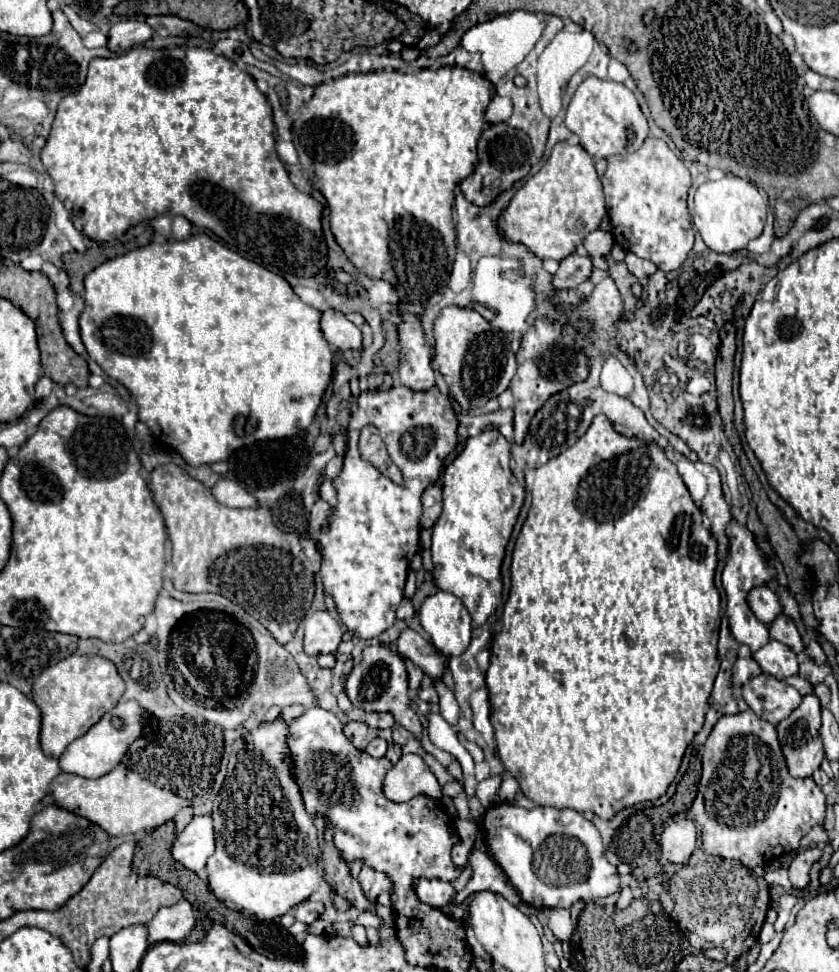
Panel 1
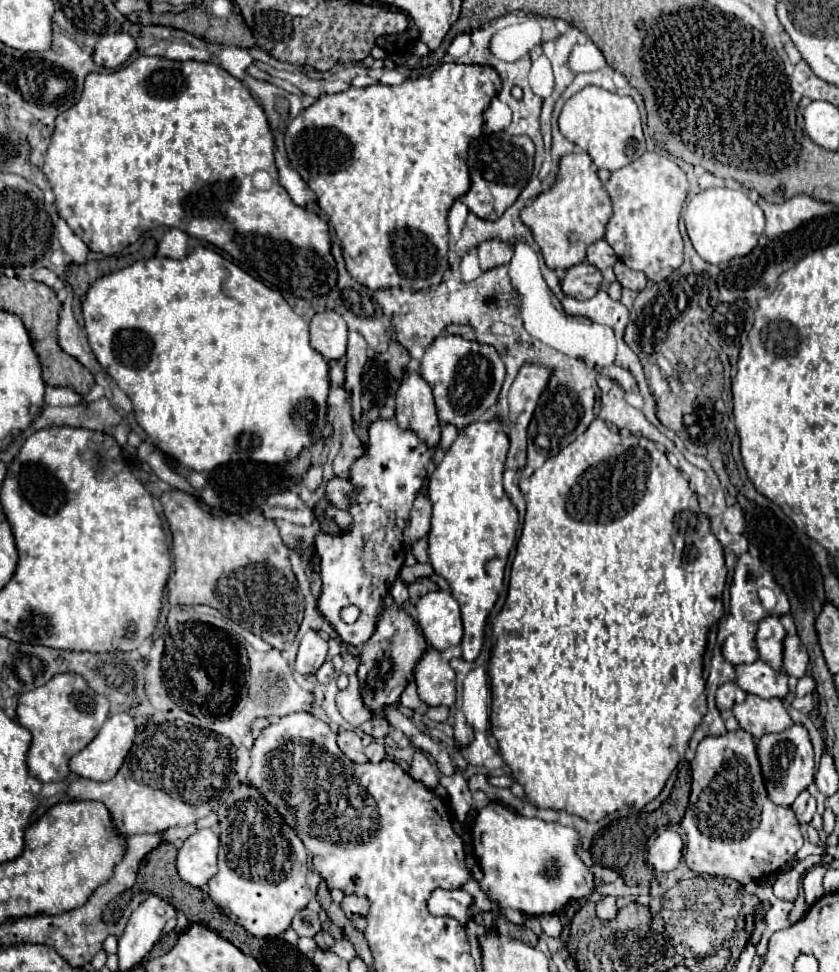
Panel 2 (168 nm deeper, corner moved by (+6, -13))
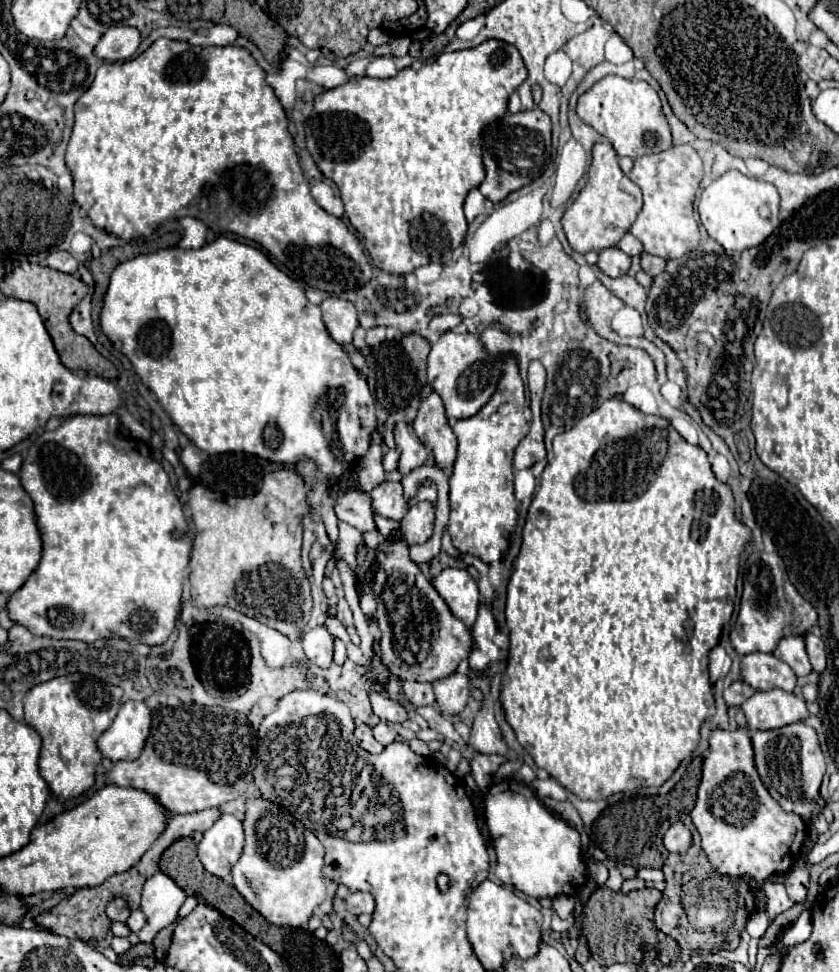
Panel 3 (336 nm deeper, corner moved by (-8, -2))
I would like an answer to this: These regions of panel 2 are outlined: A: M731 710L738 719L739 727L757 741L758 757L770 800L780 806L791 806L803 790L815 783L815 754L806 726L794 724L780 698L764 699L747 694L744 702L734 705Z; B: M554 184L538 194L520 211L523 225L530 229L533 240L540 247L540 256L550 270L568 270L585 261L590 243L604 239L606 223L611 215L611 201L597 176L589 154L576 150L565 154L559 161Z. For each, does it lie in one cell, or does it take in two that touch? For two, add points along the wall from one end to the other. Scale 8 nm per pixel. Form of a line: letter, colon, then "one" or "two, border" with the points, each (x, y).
A: two, border (794, 724), (780, 731), (765, 733), (758, 741)
B: one

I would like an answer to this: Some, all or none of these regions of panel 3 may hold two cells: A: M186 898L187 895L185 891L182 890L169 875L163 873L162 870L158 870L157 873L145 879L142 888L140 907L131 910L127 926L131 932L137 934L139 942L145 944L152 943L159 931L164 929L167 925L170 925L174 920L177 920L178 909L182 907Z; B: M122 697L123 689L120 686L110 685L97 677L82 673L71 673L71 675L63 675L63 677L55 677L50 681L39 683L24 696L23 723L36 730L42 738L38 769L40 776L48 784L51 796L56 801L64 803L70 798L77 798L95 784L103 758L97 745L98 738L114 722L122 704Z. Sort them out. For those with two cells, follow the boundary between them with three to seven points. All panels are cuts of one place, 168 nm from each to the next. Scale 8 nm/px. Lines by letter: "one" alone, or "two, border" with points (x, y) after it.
A: two, border (138, 908), (145, 915), (146, 923), (136, 933)
B: one

